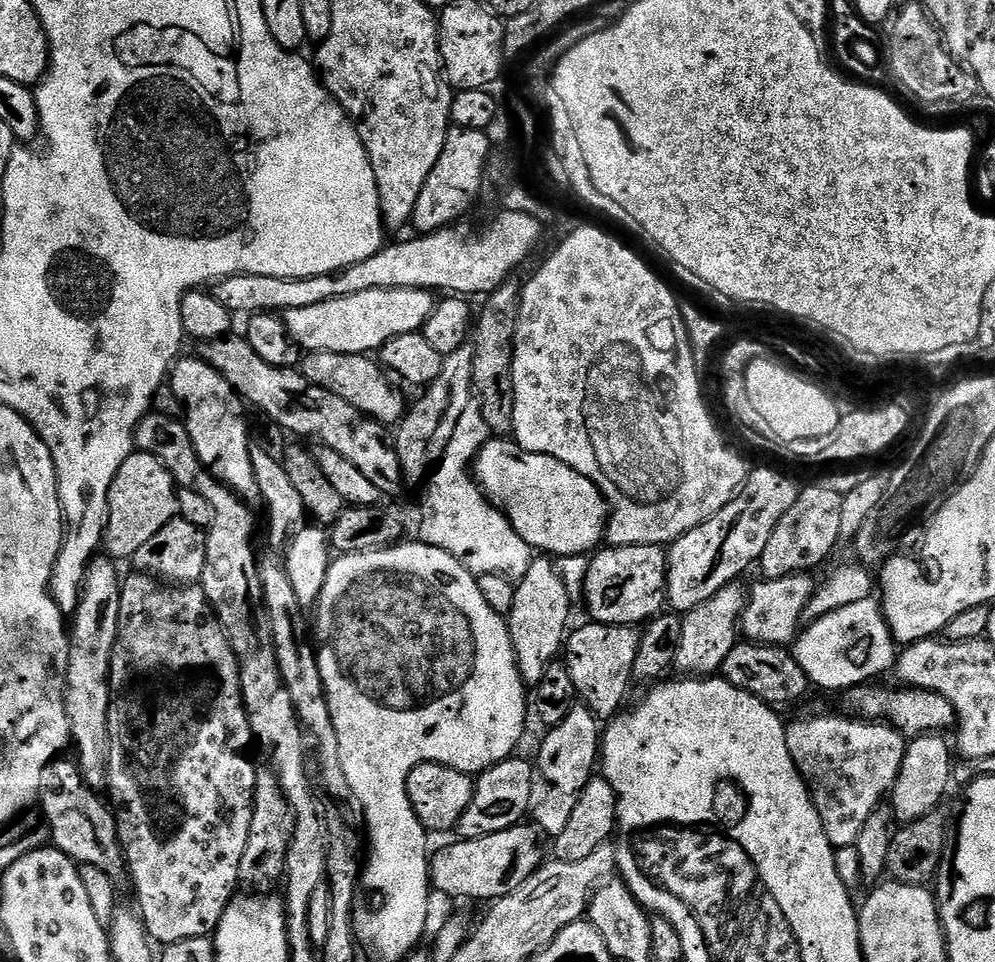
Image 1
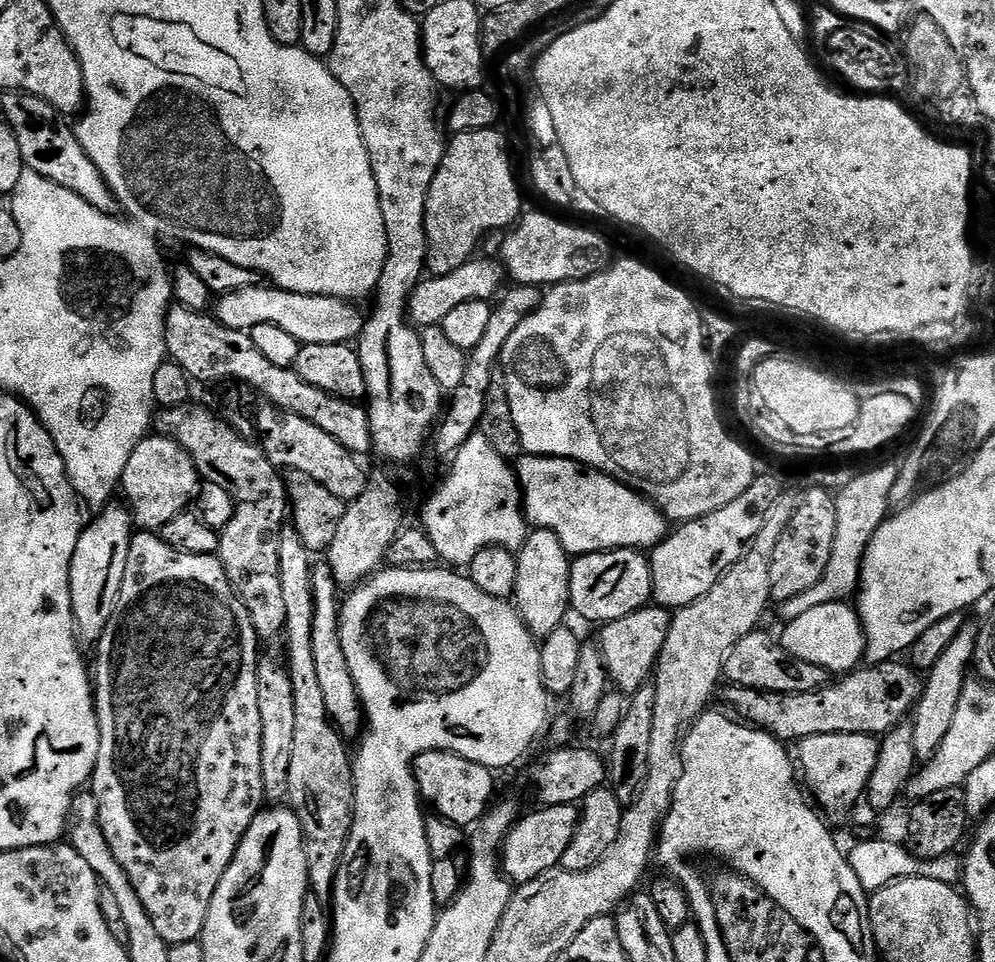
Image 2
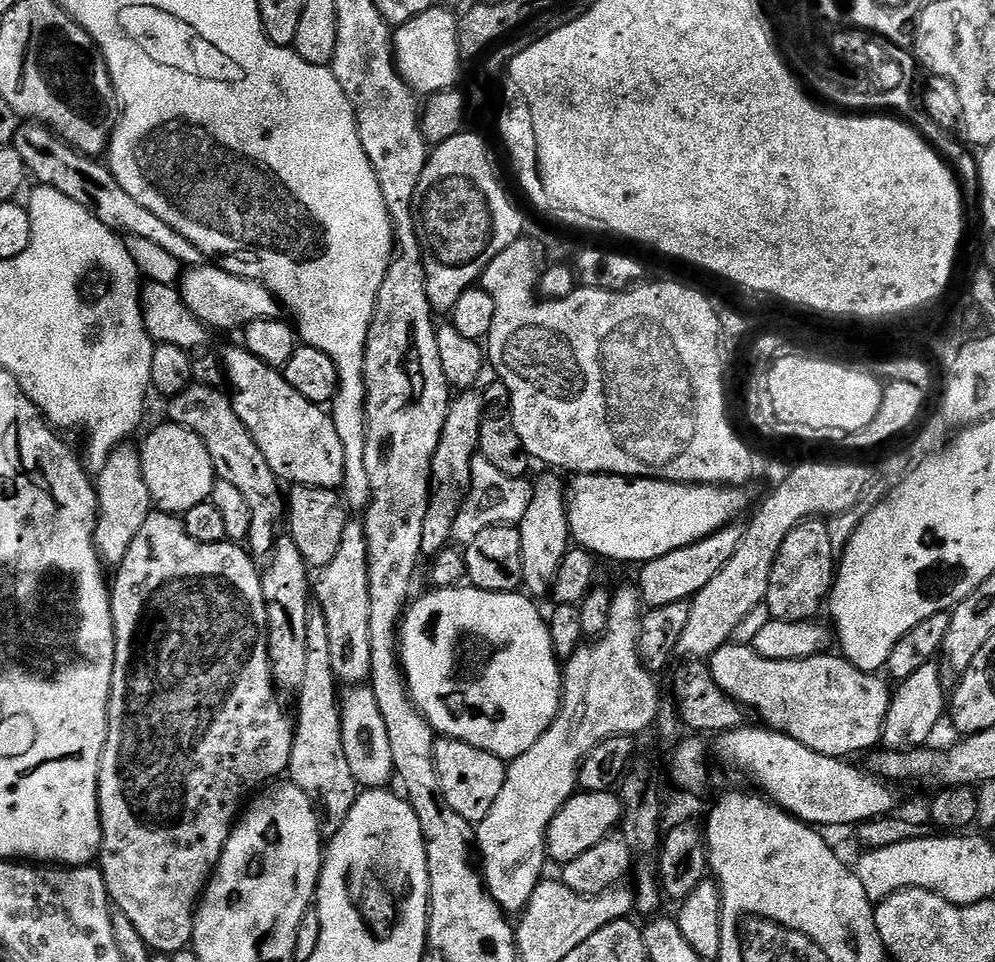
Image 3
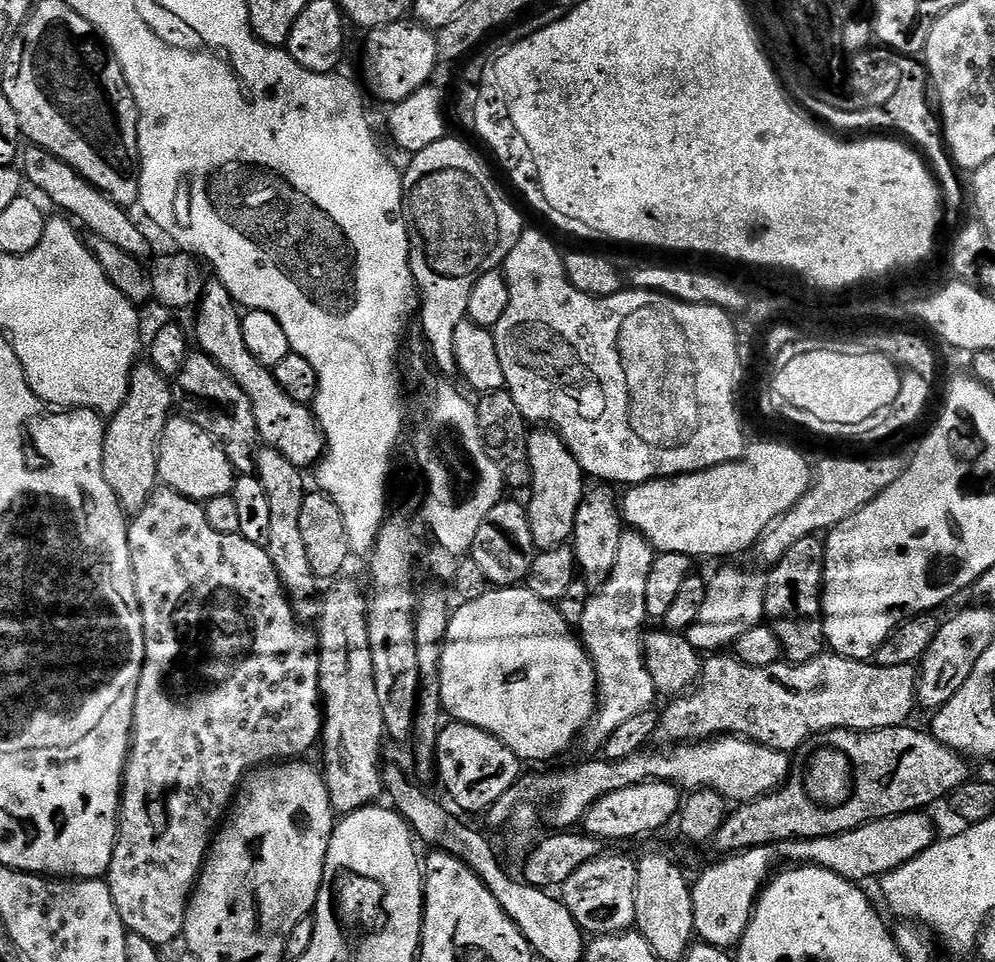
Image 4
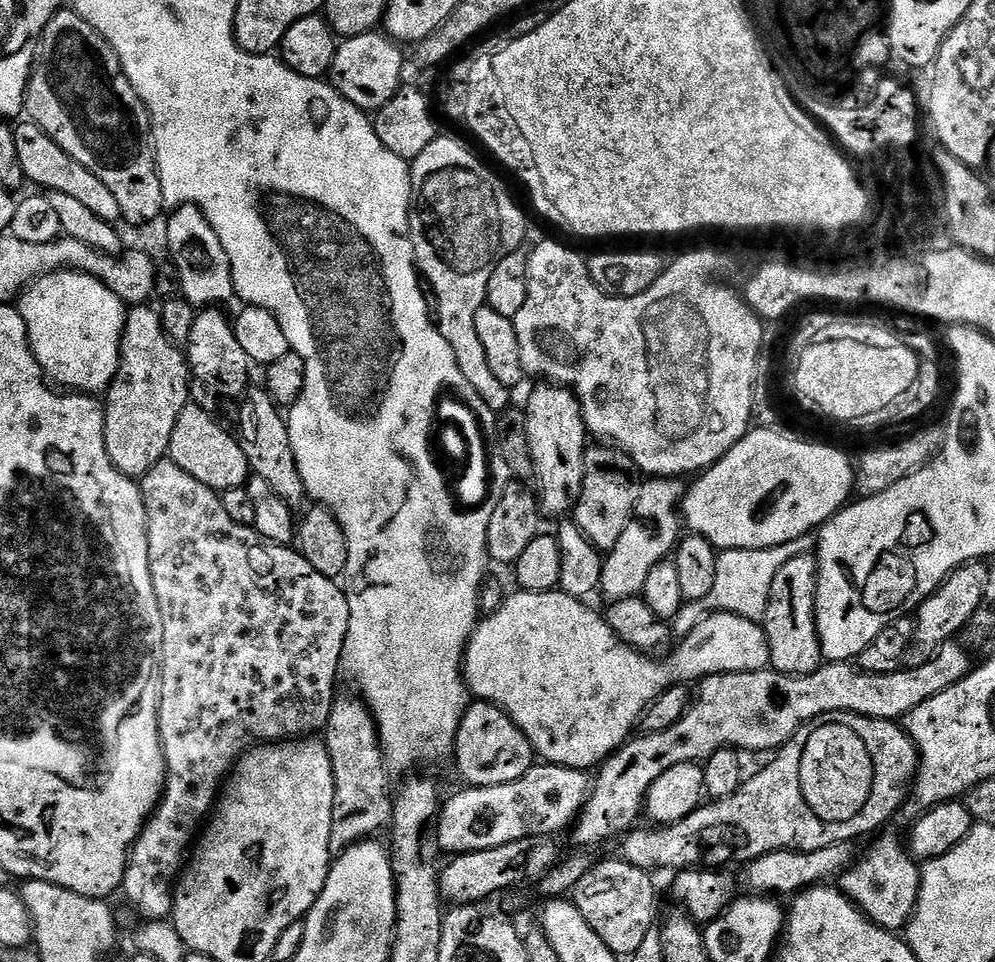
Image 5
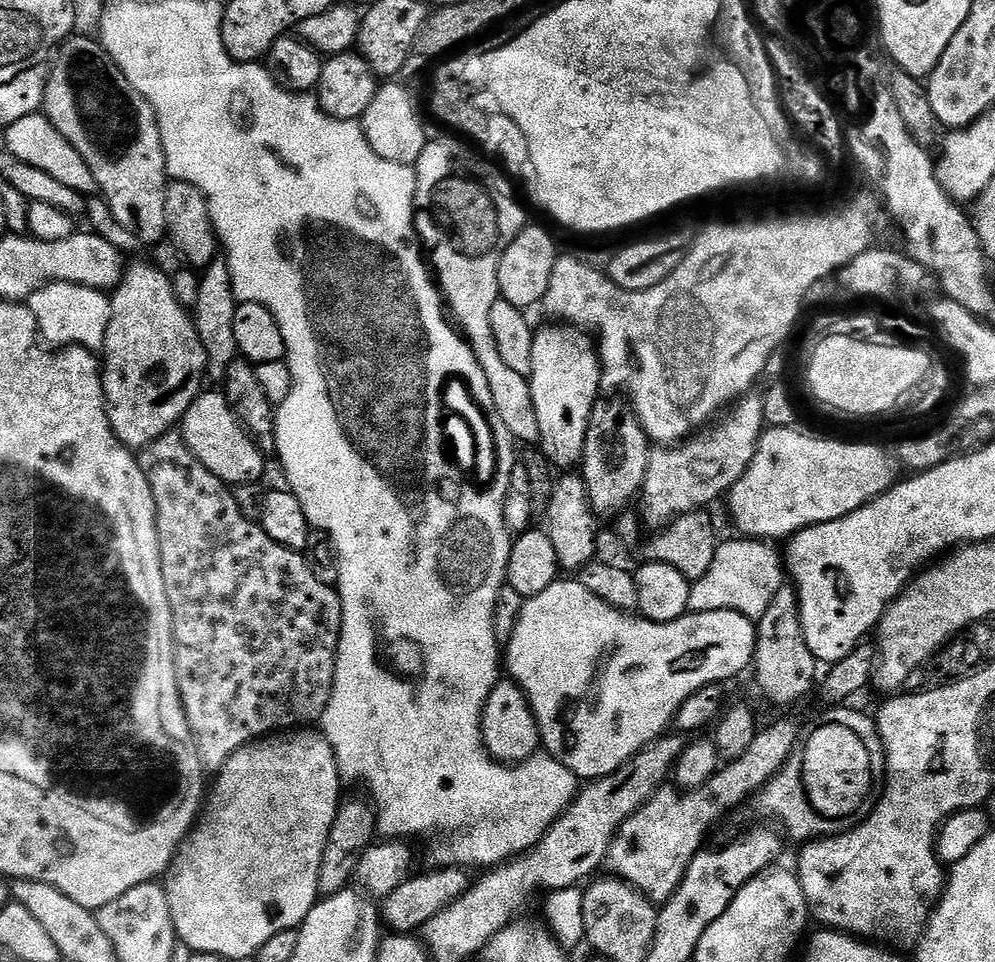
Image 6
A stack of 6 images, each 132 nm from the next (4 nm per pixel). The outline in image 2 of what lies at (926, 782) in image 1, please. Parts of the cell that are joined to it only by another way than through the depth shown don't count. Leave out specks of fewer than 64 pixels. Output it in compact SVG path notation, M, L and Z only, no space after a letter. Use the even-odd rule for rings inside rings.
M966 622L962 630L958 630L958 638L950 642L950 647L934 662L934 666L927 669L926 679L922 684L920 700L914 709L914 717L911 719L914 730L914 750L916 759L927 762L935 756L936 751L942 746L942 740L950 731L950 725L954 722L954 713L958 710L958 702L962 698L964 684L970 679L968 667L973 667L976 659L976 637L978 635L977 625Z

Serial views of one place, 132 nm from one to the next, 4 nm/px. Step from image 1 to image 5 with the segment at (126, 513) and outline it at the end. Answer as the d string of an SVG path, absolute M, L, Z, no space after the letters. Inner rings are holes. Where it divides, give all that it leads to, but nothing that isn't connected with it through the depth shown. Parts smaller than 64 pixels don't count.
M190 402L184 407L182 414L178 414L178 422L170 438L168 456L178 466L182 466L186 474L194 474L198 482L223 494L231 488L245 487L250 479L250 469L244 445L233 433L232 437L216 419L213 413L207 412L195 402Z

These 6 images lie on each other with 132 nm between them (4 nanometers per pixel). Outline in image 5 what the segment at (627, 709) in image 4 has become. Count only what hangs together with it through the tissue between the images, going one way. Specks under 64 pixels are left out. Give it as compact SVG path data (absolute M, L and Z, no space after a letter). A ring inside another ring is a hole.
M648 478L643 482L645 484L639 485L636 494L636 509L632 515L632 521L626 526L626 530L622 530L622 538L618 538L615 546L604 556L600 592L608 602L640 596L646 586L646 574L650 574L650 570L654 570L654 566L658 566L673 555L682 536L682 516L678 509L684 499L685 485L676 478Z

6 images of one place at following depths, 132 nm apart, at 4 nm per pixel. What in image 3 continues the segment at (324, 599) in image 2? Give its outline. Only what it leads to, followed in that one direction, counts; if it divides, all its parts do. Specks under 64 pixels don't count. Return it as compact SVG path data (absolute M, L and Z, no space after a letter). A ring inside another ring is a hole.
M349 687L340 702L340 718L346 762L350 762L350 774L354 774L357 785L364 790L387 789L388 783L396 776L394 753L390 750L390 734L386 730L386 721L382 719L382 710L378 710L378 702L371 687Z

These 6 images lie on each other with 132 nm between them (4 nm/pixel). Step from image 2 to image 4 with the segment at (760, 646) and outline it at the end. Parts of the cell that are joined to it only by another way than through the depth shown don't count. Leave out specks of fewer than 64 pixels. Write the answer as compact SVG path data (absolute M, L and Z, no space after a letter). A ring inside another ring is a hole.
M712 654L703 661L698 683L691 689L690 695L677 696L671 701L668 709L660 712L660 721L656 727L655 739L661 745L671 746L673 744L686 744L689 742L699 742L701 740L711 740L717 736L742 736L746 740L753 740L755 744L770 746L779 752L795 753L806 740L816 735L817 732L829 732L835 728L849 728L851 732L873 732L883 728L902 728L909 723L912 711L917 711L918 701L916 699L916 682L918 672L911 664L906 666L878 666L875 662L866 660L851 660L845 656L835 654L825 654L814 658L805 664L789 664L787 662L777 662L770 666L750 666L744 664L735 655Z

